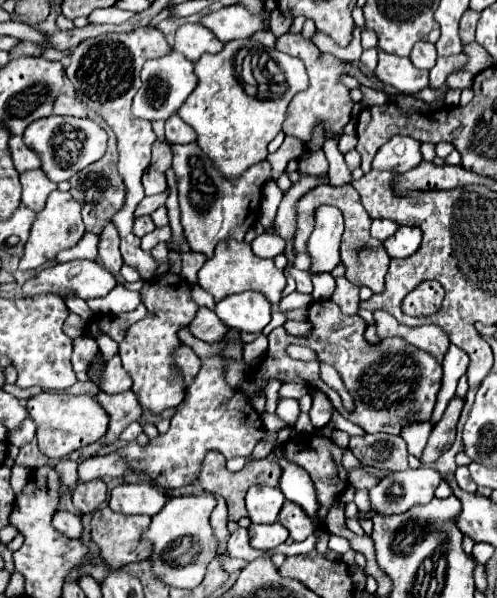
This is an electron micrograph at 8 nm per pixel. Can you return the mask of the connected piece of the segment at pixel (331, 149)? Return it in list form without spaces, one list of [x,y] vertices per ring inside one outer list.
[[[332,134],[328,138],[328,144],[322,146],[328,162],[330,162],[330,170],[328,170],[328,176],[330,176],[330,184],[336,184],[336,186],[342,186],[346,182],[352,182],[352,174],[344,162],[344,156],[338,152],[338,138]]]

